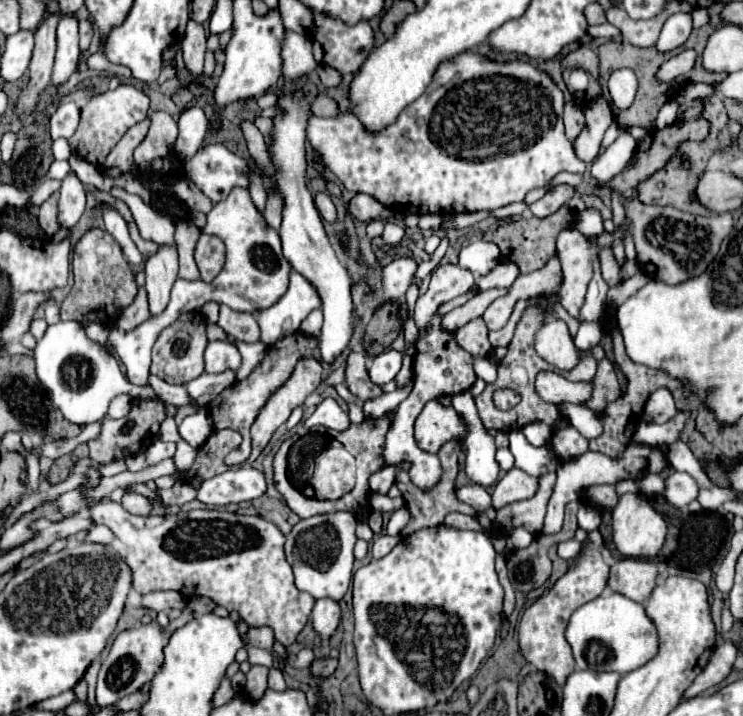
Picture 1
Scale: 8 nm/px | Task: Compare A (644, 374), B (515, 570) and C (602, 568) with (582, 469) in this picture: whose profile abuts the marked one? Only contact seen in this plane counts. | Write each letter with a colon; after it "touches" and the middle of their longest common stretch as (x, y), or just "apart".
A: touches (606, 454)
B: touches (563, 518)
C: apart

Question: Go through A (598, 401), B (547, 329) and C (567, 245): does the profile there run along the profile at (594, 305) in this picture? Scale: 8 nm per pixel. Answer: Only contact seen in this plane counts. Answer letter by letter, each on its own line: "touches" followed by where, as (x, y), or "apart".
A: apart
B: apart
C: touches (587, 287)

